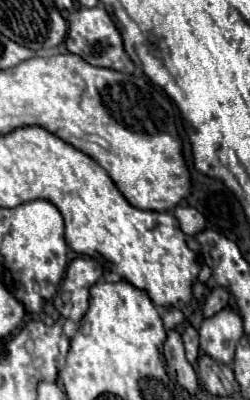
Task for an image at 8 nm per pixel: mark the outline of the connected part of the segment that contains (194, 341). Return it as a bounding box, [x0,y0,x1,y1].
[183,327,199,365]

